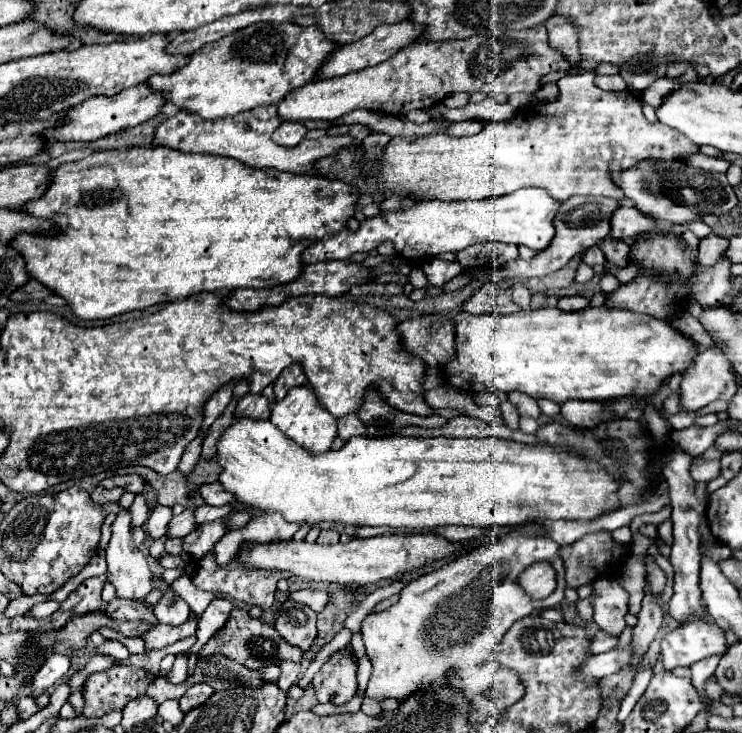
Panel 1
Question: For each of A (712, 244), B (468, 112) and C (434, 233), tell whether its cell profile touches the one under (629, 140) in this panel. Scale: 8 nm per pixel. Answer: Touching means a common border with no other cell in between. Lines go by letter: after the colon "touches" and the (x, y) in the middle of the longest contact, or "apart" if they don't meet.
A: apart
B: touches (501, 120)
C: touches (491, 197)

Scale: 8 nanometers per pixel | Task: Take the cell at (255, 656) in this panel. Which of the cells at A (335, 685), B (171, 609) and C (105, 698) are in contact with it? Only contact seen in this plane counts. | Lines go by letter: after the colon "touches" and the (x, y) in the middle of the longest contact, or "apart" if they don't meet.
A: apart
B: apart
C: apart

